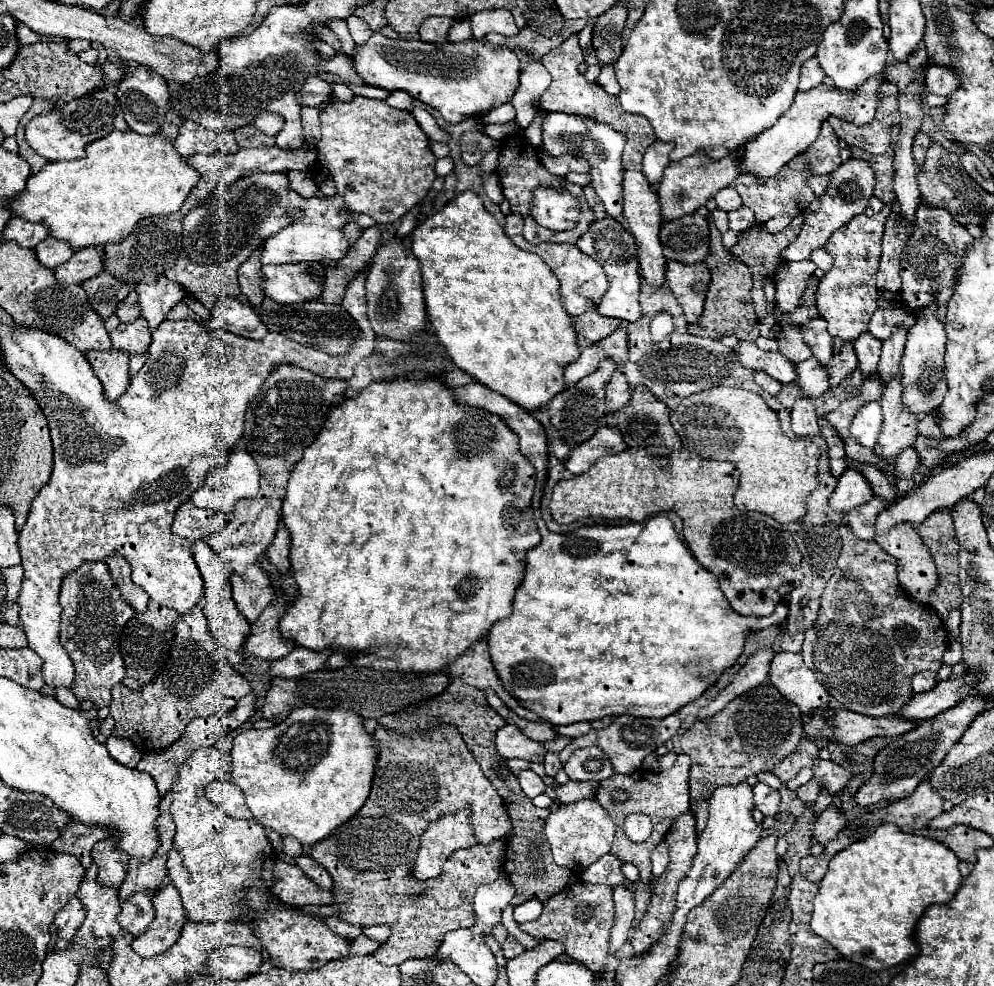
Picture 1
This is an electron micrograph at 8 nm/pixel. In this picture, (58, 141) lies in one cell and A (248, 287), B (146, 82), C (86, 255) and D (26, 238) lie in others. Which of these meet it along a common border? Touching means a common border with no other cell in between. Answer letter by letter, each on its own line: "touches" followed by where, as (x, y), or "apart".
A: apart
B: touches (120, 108)
C: apart
D: apart

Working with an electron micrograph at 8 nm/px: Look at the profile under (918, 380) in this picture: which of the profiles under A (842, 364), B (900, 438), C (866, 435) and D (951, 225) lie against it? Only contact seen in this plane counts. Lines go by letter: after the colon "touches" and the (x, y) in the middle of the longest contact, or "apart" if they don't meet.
A: apart
B: touches (903, 400)
C: apart
D: touches (936, 306)

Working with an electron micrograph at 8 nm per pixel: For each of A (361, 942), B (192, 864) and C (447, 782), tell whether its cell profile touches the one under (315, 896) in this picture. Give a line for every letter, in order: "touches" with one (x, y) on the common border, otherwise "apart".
A: apart
B: touches (273, 880)
C: touches (334, 897)

